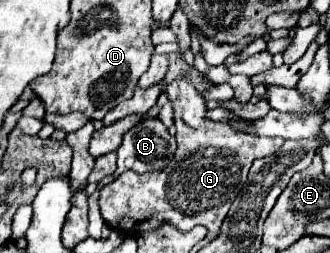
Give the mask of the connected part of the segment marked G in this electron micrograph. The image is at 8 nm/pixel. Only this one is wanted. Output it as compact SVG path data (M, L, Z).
M186 76L166 84L164 92L174 106L178 150L168 168L162 172L136 174L128 170L112 182L104 184L100 188L102 218L114 230L120 230L126 236L154 230L162 224L162 220L172 222L182 232L202 224L210 230L210 234L218 234L232 200L246 182L252 160L276 154L284 140L238 132L226 122L208 120L204 98L196 92L194 86L188 84Z

